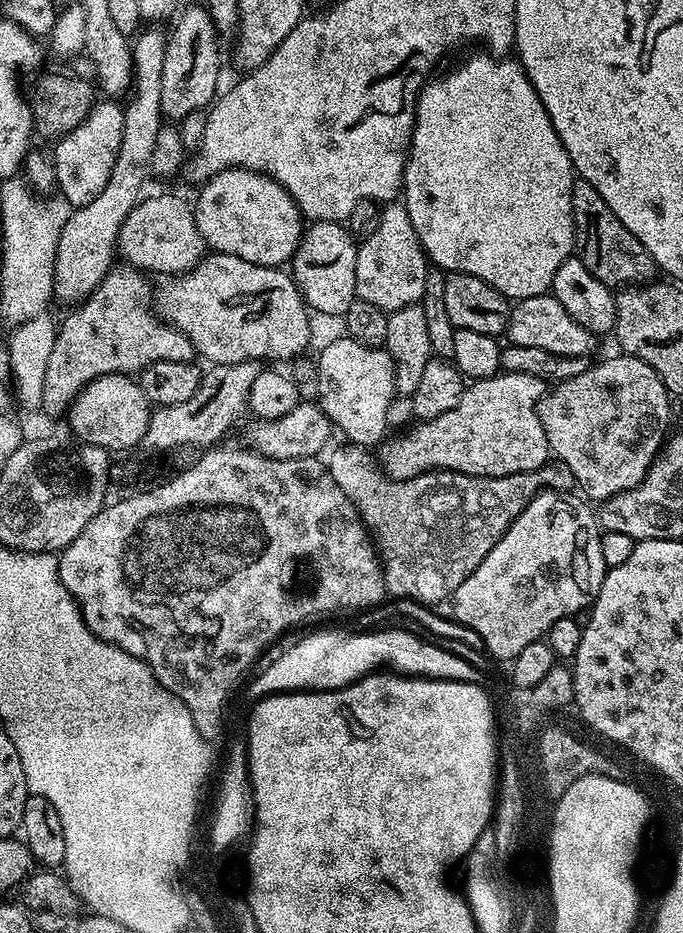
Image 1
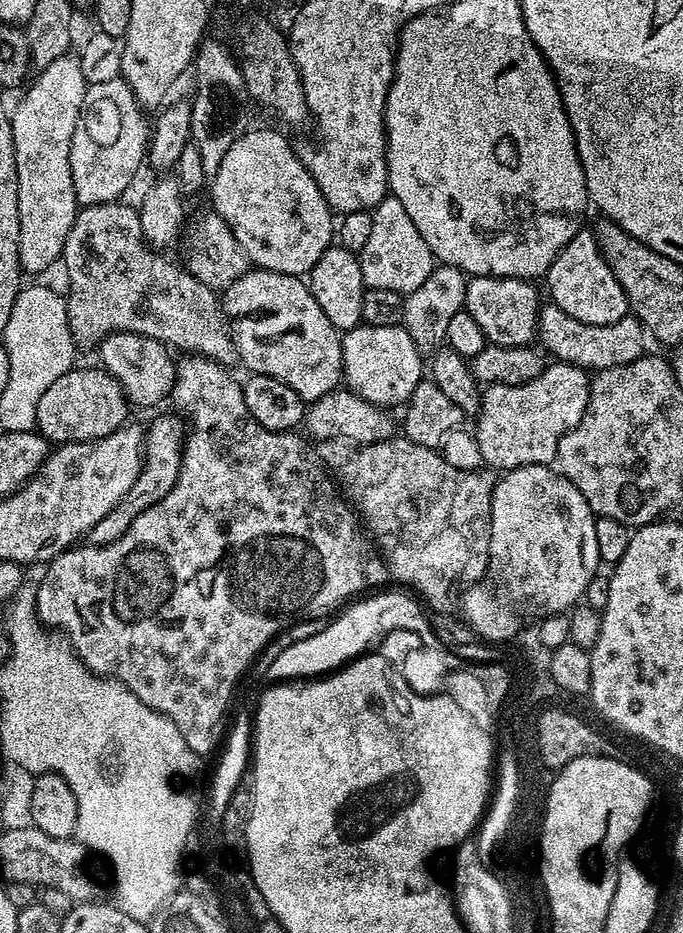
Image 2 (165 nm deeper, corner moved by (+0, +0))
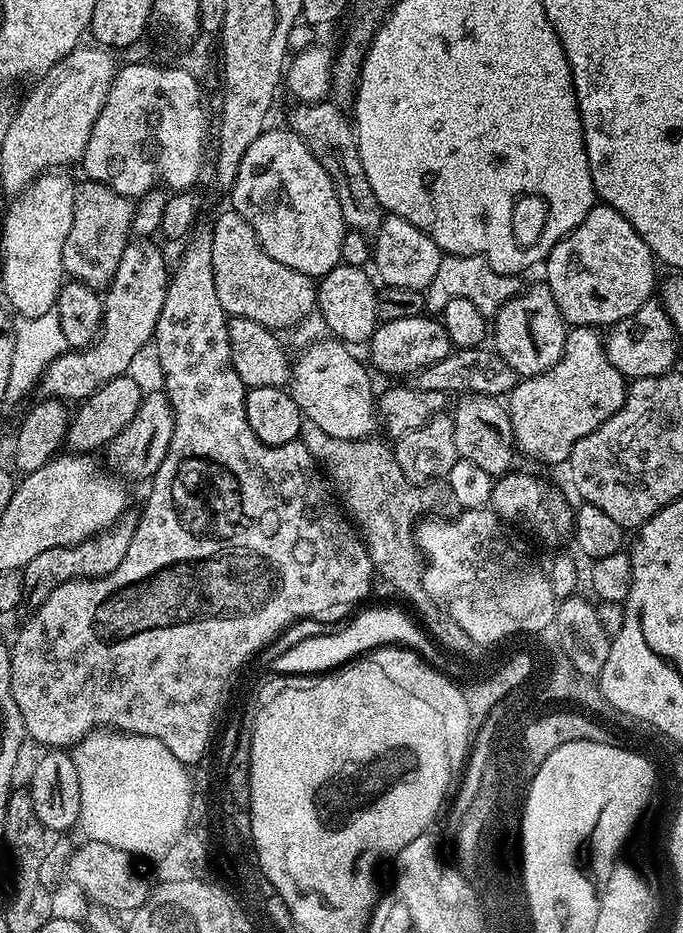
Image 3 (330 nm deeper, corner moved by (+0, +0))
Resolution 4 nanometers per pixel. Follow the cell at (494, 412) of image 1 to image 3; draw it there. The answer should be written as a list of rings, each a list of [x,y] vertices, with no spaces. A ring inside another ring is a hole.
[[[569,327],[560,361],[542,374],[521,379],[507,397],[517,453],[525,452],[530,459],[544,464],[563,465],[578,438],[586,438],[586,434],[598,430],[606,418],[620,409],[628,384],[625,376],[614,370],[605,341],[598,333],[596,328]]]

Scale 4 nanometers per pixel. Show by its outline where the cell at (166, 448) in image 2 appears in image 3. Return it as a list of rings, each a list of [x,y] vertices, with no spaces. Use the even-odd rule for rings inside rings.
[[[129,510],[109,528],[99,532],[96,536],[91,536],[88,540],[83,540],[70,546],[58,546],[50,550],[42,550],[42,554],[30,558],[30,562],[24,569],[24,603],[23,607],[28,610],[35,610],[46,602],[46,598],[62,582],[71,580],[97,580],[99,576],[110,574],[118,570],[118,562],[126,558],[126,550],[130,550],[132,535],[136,529],[138,516],[135,511]]]

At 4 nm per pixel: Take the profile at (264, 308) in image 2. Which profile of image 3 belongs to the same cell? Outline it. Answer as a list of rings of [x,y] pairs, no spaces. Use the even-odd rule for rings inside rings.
[[[335,339],[320,340],[312,344],[291,365],[290,391],[298,402],[304,420],[314,422],[318,430],[326,430],[330,438],[367,440],[378,424],[378,396],[372,393],[369,369],[352,356],[349,345]]]

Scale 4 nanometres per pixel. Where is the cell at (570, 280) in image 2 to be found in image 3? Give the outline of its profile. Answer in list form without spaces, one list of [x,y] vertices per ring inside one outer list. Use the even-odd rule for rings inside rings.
[[[597,203],[588,211],[586,218],[574,230],[570,230],[550,250],[542,271],[545,272],[546,283],[550,294],[554,294],[554,302],[558,302],[558,310],[565,324],[582,328],[596,328],[617,324],[622,318],[630,318],[634,310],[638,310],[647,300],[653,299],[658,288],[656,280],[658,261],[653,256],[650,246],[642,242],[638,230],[618,214],[618,210],[609,204]]]

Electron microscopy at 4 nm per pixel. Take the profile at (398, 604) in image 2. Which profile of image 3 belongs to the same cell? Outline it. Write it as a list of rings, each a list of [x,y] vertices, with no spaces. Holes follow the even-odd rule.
[[[368,608],[365,612],[358,613],[345,628],[340,628],[337,632],[321,631],[320,635],[306,638],[305,641],[291,647],[286,654],[276,658],[270,668],[273,673],[283,674],[285,677],[287,677],[286,675],[292,676],[295,672],[304,672],[300,674],[329,672],[332,668],[338,667],[339,664],[345,664],[347,660],[361,656],[363,652],[385,646],[411,648],[412,651],[419,652],[420,657],[427,664],[439,665],[441,663],[439,661],[441,649],[422,629],[414,628],[411,624],[411,618],[396,608]]]

